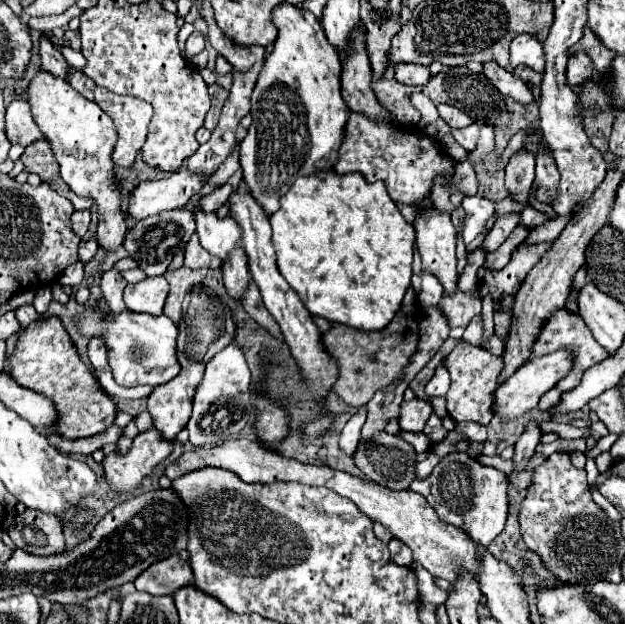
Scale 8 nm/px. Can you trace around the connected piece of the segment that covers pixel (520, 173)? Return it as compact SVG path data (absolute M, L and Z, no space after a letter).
M515 153L505 167L505 187L509 197L523 207L529 207L529 189L535 179L535 155L533 153Z

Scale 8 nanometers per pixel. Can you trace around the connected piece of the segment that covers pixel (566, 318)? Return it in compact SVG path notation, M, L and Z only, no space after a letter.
M563 307L563 311L553 311L551 313L551 319L547 319L547 323L543 323L543 331L539 333L539 339L535 339L535 347L531 349L531 359L539 359L539 357L543 357L547 353L553 353L557 349L563 349L563 347L569 347L571 349L571 353L573 353L573 367L557 383L559 391L573 389L579 383L579 379L585 373L585 369L589 369L591 365L595 365L599 361L603 361L609 355L609 351L605 351L605 347L595 341L595 337L591 335L589 327L583 323L583 319L577 313L569 311L567 307Z

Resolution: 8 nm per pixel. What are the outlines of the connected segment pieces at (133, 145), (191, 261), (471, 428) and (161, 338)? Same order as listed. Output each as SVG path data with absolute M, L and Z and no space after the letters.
M95 87L95 103L113 119L117 129L117 145L111 155L115 167L131 167L145 143L153 107L137 97L111 93L105 87Z
M193 233L189 243L185 245L185 265L189 269L201 269L201 267L207 267L207 269L219 269L221 267L221 261L213 255L209 255L201 245L199 245L199 239L197 235Z
M456 422L454 430L465 434L472 442L485 443L487 440L486 427L475 422Z
M93 311L83 313L77 319L77 327L83 335L95 337L101 335L109 349L109 365L115 381L125 387L133 385L163 385L179 375L179 359L177 359L177 325L167 319L167 315L149 315L149 313L133 313L125 311L119 317L107 321Z

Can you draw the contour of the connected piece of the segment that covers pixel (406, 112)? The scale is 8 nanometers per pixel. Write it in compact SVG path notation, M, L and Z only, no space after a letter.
M377 79L371 83L371 89L375 91L375 97L383 107L395 117L401 125L415 125L419 119L417 109L411 107L409 95L421 91L419 86L409 86L399 83L397 79Z

